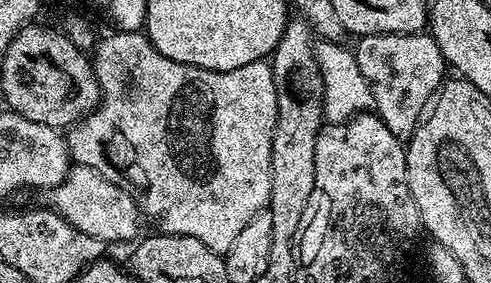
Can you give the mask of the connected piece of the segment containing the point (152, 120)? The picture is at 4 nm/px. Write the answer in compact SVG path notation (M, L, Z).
M112 31L109 37L104 37L95 42L94 52L91 54L90 60L92 69L96 72L96 82L100 84L100 103L84 118L83 121L77 121L75 125L67 130L66 140L68 143L68 152L71 160L77 165L85 165L94 171L98 171L106 179L110 179L116 185L127 187L132 196L136 198L136 206L140 208L141 214L145 218L148 217L156 224L155 228L162 233L173 233L174 235L190 235L194 239L198 239L202 243L206 243L206 247L210 247L210 251L223 255L230 247L230 243L234 243L234 239L242 232L242 227L246 227L246 223L250 223L250 219L254 219L254 215L265 212L268 208L268 200L270 199L270 147L272 146L272 136L274 135L274 127L276 126L276 88L274 87L274 75L272 74L272 66L267 60L255 61L254 63L246 63L246 67L238 67L234 71L214 71L213 69L203 69L197 65L187 65L186 63L178 63L174 59L166 59L166 55L162 55L157 51L152 42L148 40L143 32L119 32Z

